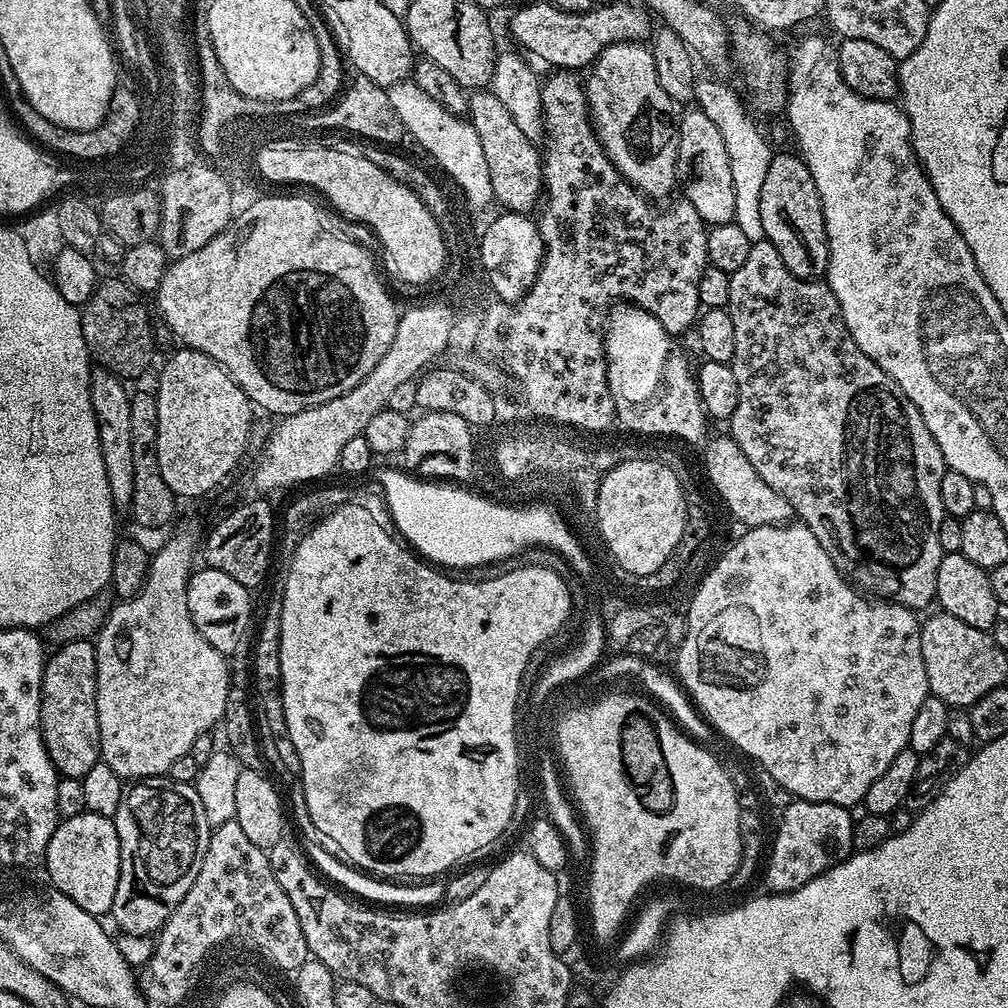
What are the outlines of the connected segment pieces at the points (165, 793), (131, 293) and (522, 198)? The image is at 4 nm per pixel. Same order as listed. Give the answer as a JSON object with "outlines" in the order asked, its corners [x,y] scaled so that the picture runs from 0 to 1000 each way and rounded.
{"outlines":[[[[147,772],[128,781],[119,793],[113,811],[117,835],[119,836],[119,870],[113,887],[109,913],[119,920],[120,926],[150,930],[169,911],[169,907],[185,891],[185,883],[192,879],[196,863],[200,863],[202,848],[206,842],[208,818],[200,794],[189,777],[168,772]]],[[[100,277],[93,292],[81,303],[79,318],[81,331],[90,356],[98,364],[118,373],[124,379],[135,377],[151,361],[151,352],[157,348],[152,318],[147,318],[140,295],[122,277]]],[[[472,89],[465,94],[462,118],[478,141],[491,201],[496,201],[495,205],[505,210],[527,211],[527,206],[531,207],[537,201],[540,188],[540,164],[533,144],[514,129],[501,102],[487,89]]]]}

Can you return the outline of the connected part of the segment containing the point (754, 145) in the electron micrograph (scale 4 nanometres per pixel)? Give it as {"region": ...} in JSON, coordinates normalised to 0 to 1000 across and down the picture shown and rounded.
{"region":[[[693,76],[688,82],[688,98],[691,106],[700,113],[703,119],[708,121],[716,134],[722,151],[722,159],[724,159],[724,170],[730,195],[728,221],[747,242],[758,237],[752,196],[755,194],[756,180],[760,177],[760,171],[768,151],[767,148],[764,149],[763,143],[754,133],[751,125],[742,117],[741,106],[736,100],[735,94],[733,97],[722,84],[717,82],[717,78],[703,76]]]}

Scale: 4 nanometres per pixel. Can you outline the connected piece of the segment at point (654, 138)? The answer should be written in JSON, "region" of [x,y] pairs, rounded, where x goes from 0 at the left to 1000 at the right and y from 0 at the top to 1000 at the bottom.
{"region":[[[625,40],[606,44],[596,56],[591,57],[583,73],[583,79],[581,75],[583,114],[587,116],[587,126],[591,129],[591,136],[599,146],[600,153],[607,158],[609,166],[640,194],[666,195],[667,186],[670,183],[672,186],[673,183],[673,110],[671,111],[672,104],[665,97],[665,93],[657,89],[657,81],[653,81],[646,47]]]}

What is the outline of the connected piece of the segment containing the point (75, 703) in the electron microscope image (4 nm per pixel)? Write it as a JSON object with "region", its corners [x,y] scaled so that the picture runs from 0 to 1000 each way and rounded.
{"region":[[[74,635],[59,640],[56,648],[47,652],[44,672],[40,678],[40,727],[52,759],[61,771],[79,774],[100,753],[99,725],[95,707],[95,641],[91,635]]]}

